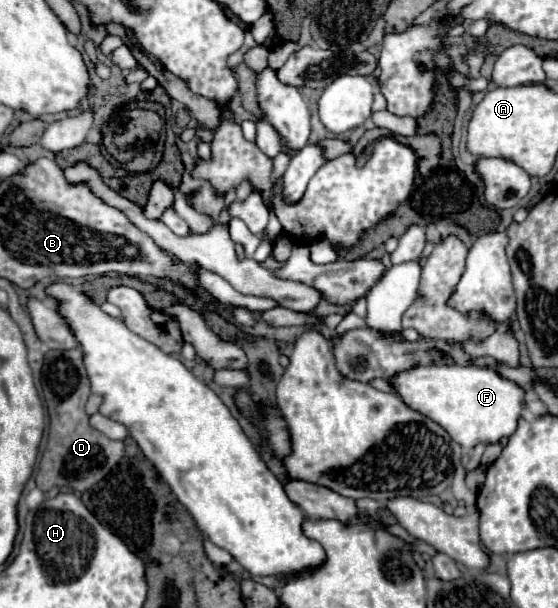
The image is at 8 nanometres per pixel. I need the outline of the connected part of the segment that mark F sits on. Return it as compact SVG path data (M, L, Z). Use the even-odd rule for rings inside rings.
M422 365L392 377L392 385L412 409L444 427L466 451L478 443L498 443L502 437L510 437L522 417L526 395L526 389L494 369L460 365Z

